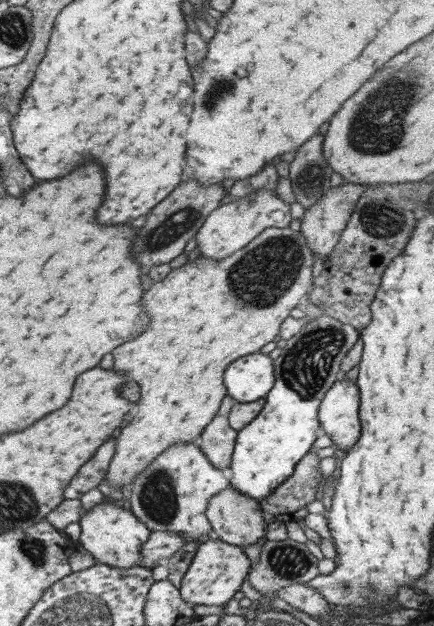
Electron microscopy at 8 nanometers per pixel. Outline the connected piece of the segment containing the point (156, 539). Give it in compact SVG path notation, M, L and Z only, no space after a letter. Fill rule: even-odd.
M156 531L149 534L148 540L142 544L141 564L143 568L152 570L155 562L163 562L176 554L185 544L187 538L180 533Z

